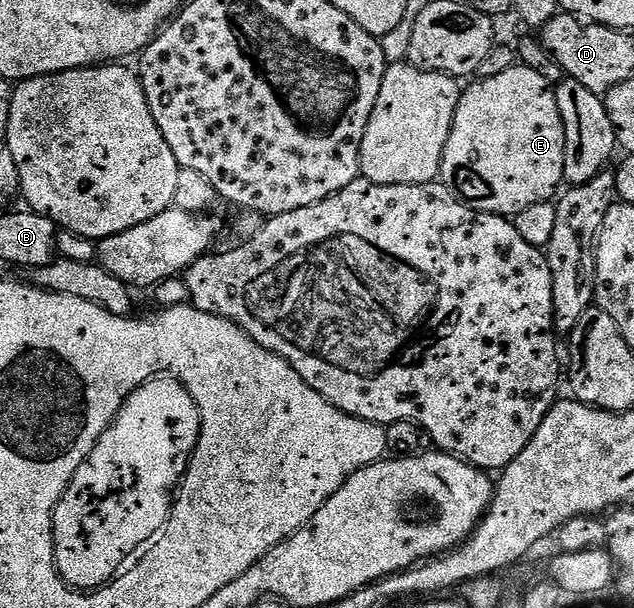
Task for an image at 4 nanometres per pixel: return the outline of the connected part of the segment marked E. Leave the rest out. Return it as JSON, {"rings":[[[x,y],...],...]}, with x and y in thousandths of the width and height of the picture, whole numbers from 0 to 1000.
{"rings":[[[823,109],[797,115],[797,122],[782,122],[779,128],[751,130],[743,137],[749,138],[729,146],[718,183],[699,255],[697,301],[746,345],[779,355],[811,359],[822,345],[847,339],[847,332],[869,329],[883,314],[882,303],[890,301],[891,280],[891,207],[872,138],[847,113]]]}

